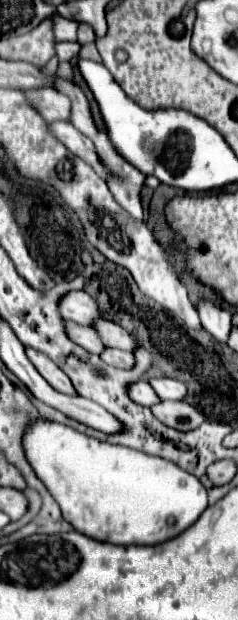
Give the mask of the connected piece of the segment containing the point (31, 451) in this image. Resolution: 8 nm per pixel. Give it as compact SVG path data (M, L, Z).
M36 420L24 434L24 450L36 476L58 502L74 530L110 544L160 544L190 528L208 506L202 482L158 456L100 442L70 426Z

